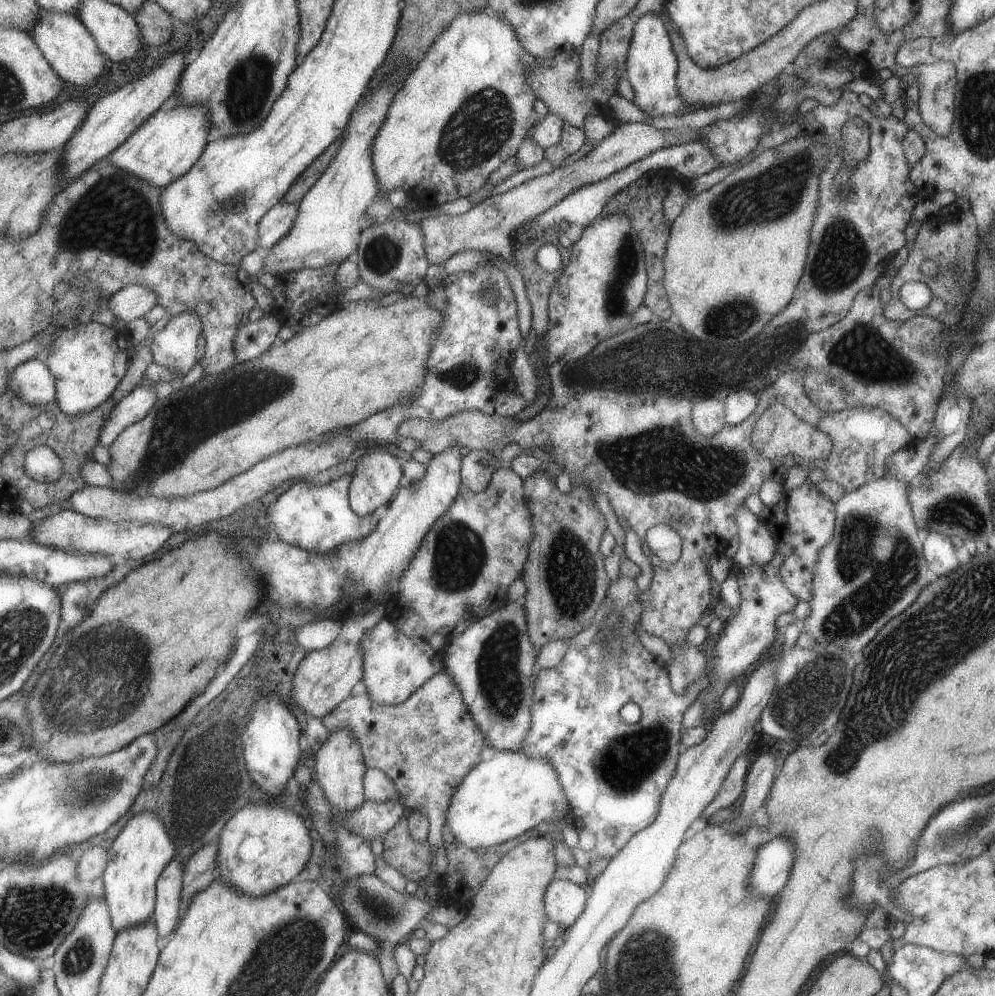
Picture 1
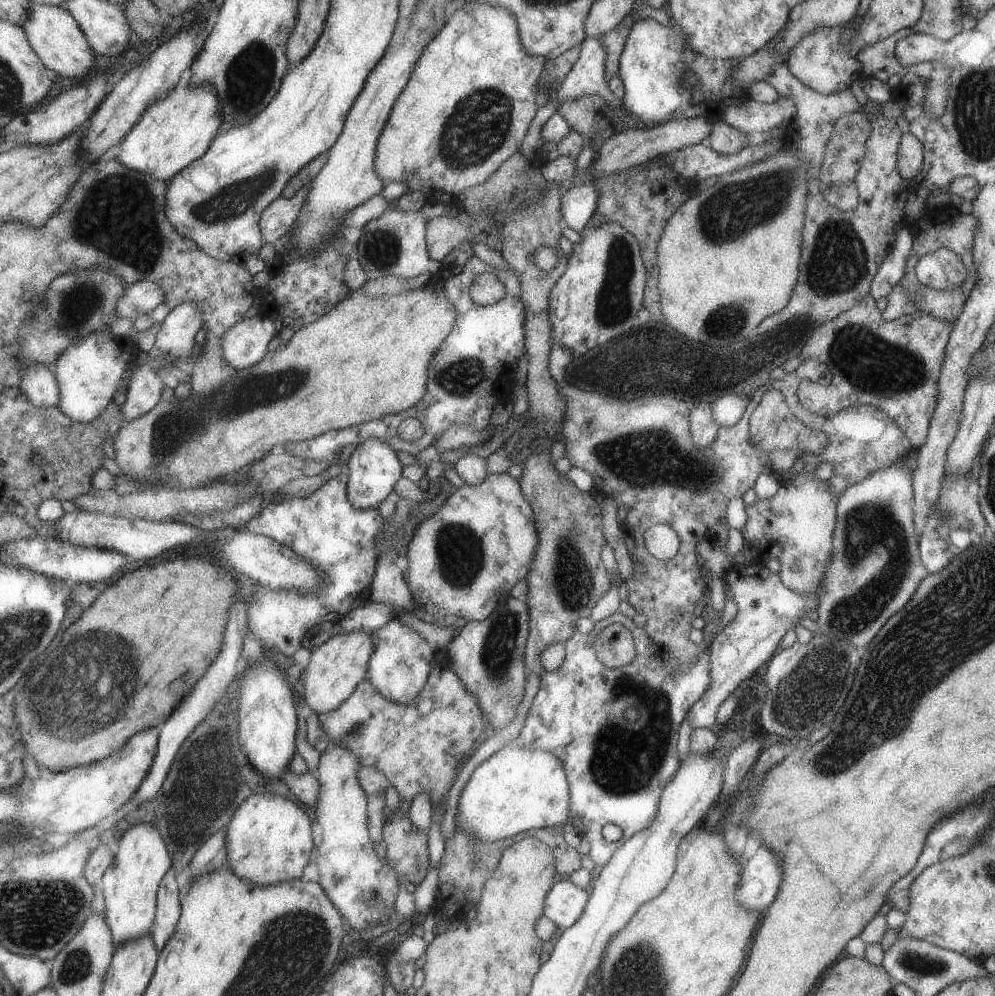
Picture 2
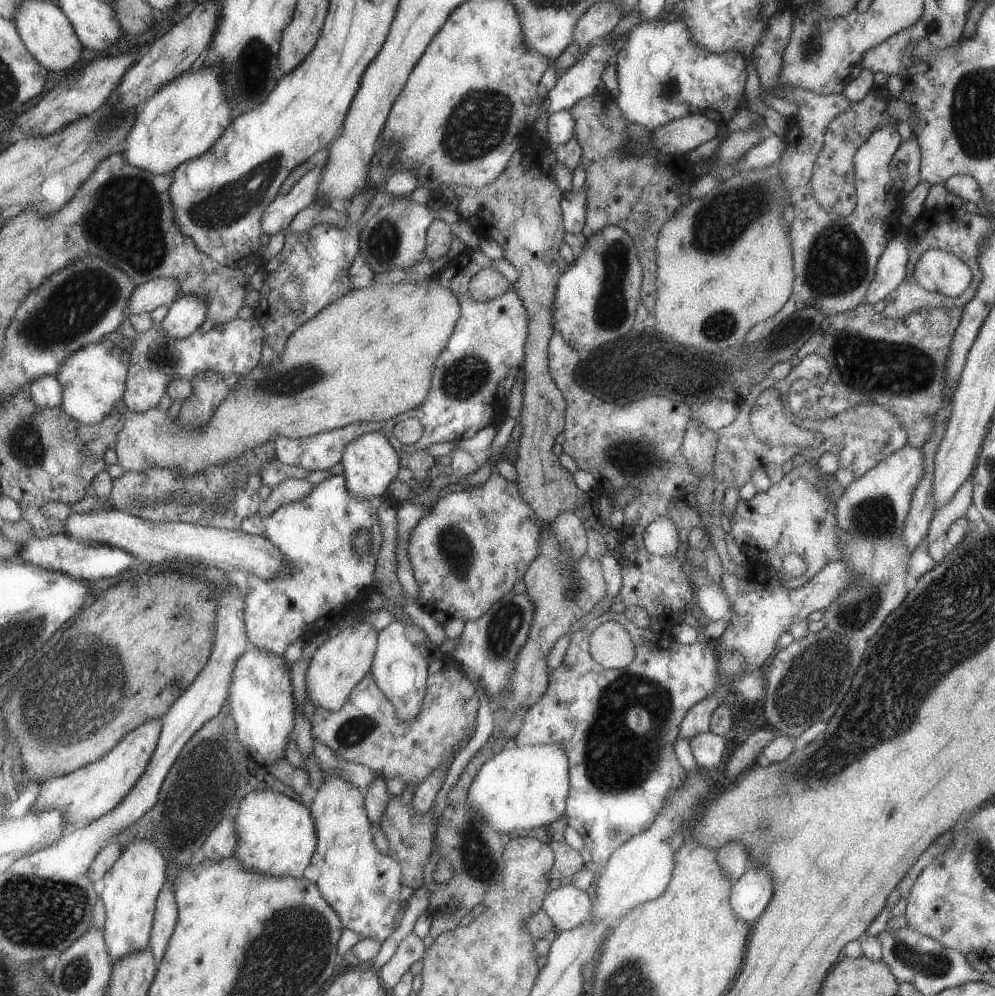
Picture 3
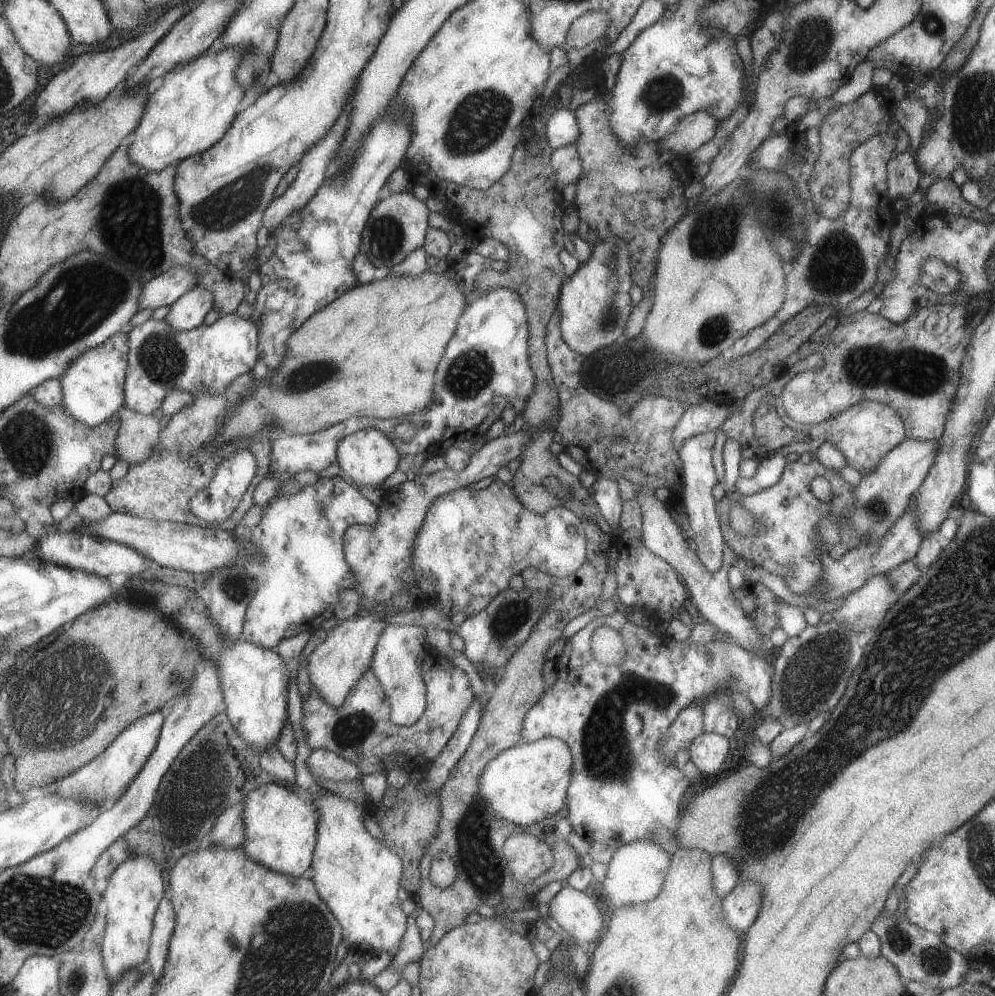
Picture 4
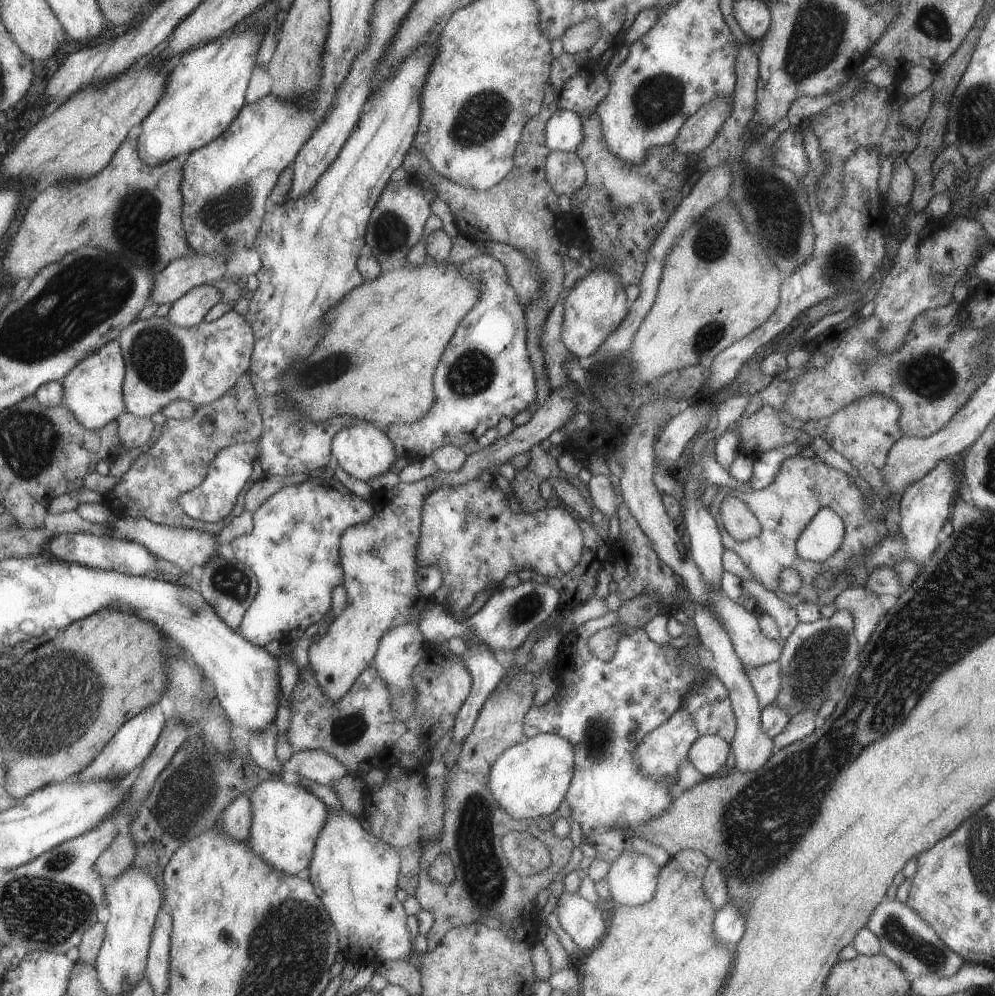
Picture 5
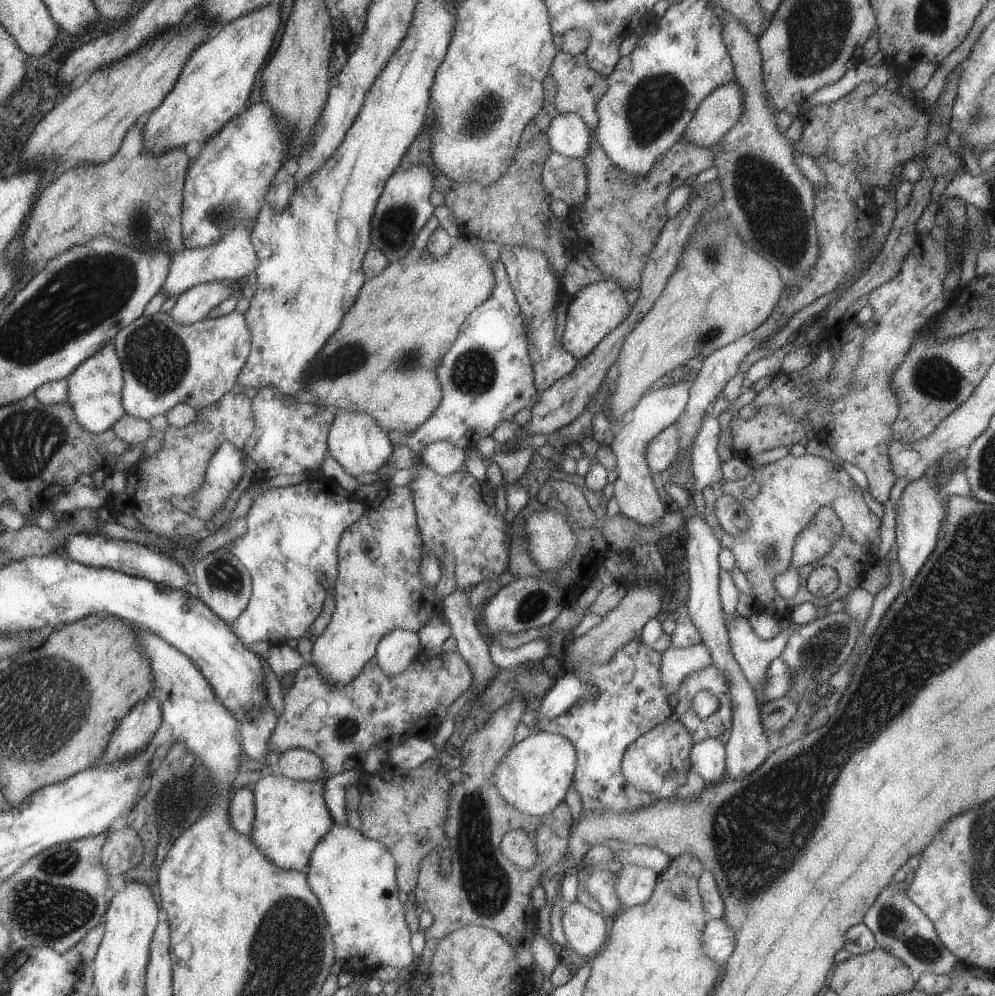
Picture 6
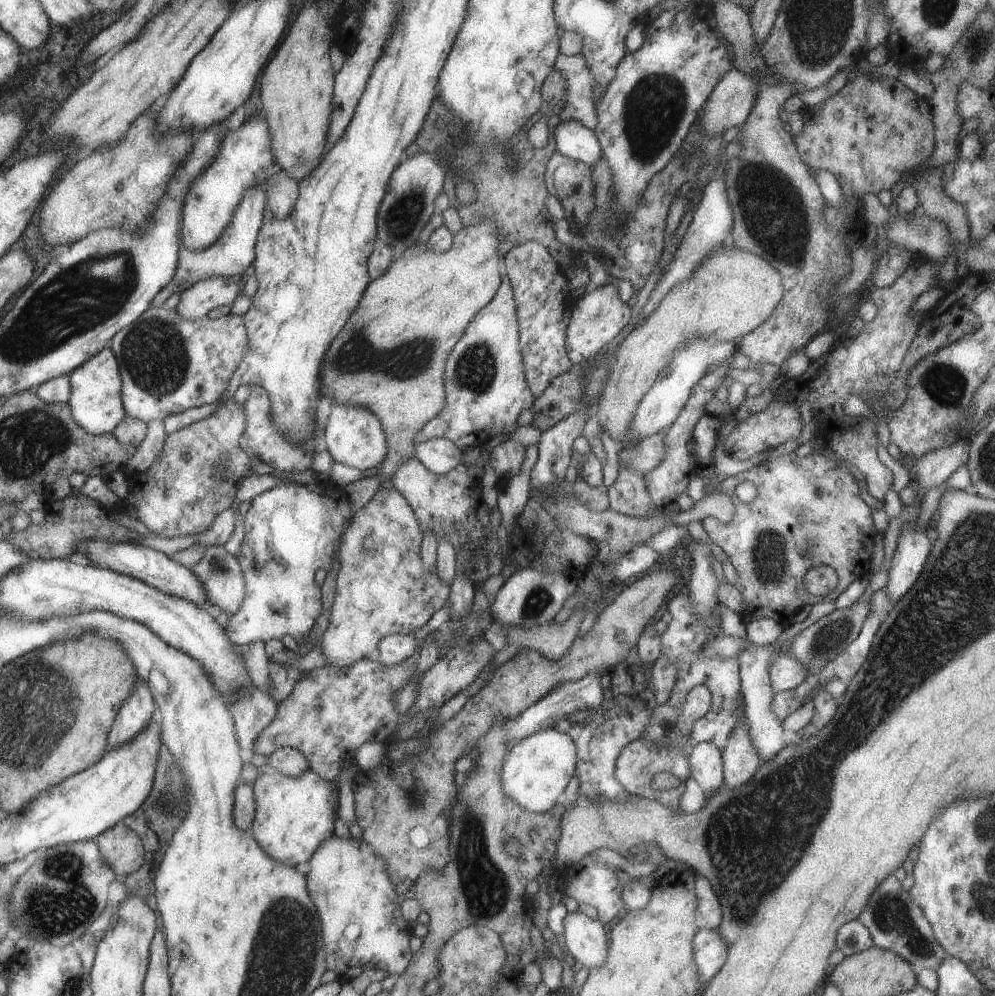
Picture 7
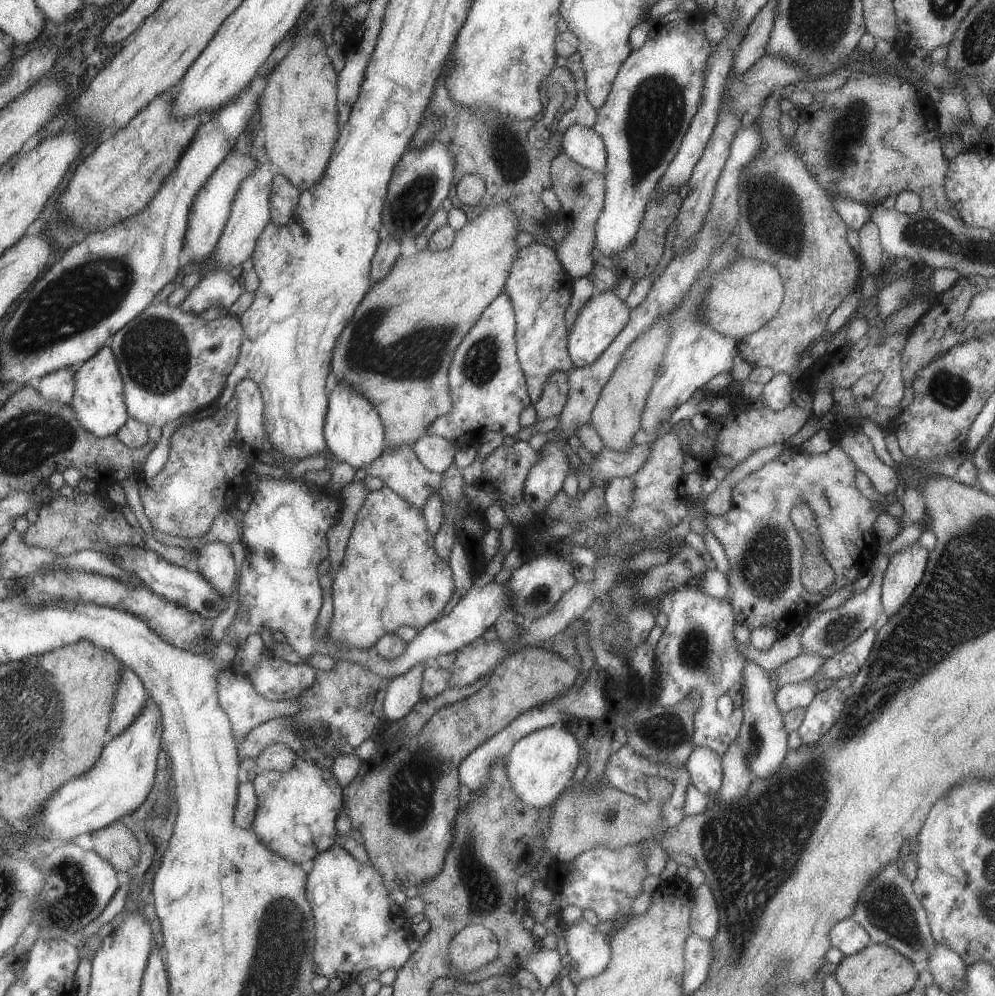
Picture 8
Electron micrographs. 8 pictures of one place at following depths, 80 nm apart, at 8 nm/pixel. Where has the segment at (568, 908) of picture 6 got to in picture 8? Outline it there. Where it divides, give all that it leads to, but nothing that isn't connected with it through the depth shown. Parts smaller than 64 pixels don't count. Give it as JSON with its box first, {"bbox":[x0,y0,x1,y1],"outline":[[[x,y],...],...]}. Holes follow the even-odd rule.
{"bbox":[565,919,611,980],"outline":[[[584,919],[565,928],[565,944],[566,954],[571,957],[579,980],[601,974],[611,960],[610,947],[605,942],[605,936]]]}

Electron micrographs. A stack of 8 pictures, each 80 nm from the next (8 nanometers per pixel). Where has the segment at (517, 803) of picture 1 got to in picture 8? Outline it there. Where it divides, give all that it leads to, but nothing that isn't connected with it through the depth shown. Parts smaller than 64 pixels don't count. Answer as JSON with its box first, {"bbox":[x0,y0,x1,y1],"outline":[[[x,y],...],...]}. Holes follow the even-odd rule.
{"bbox":[504,726,580,808],"outline":[[[547,726],[525,734],[515,742],[504,762],[511,790],[532,808],[549,807],[571,782],[580,752],[575,736],[562,726]]]}

